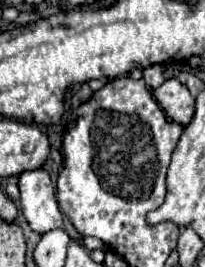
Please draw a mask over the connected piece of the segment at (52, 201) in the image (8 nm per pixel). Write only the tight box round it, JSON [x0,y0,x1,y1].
[18,169,64,235]

